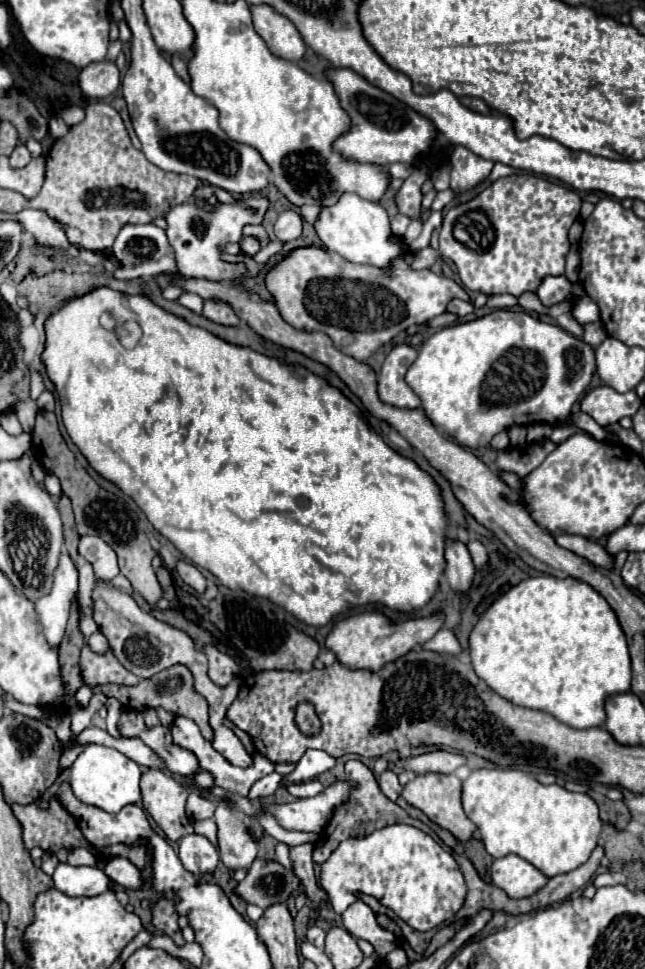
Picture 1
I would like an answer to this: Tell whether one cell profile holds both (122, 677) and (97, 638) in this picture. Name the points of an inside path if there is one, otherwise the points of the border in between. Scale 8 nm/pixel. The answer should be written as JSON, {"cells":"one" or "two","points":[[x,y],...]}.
{"cells":"two","points":[[86,644],[91,648],[91,651],[93,651],[93,653],[105,654],[108,653],[108,650],[110,650]]}

